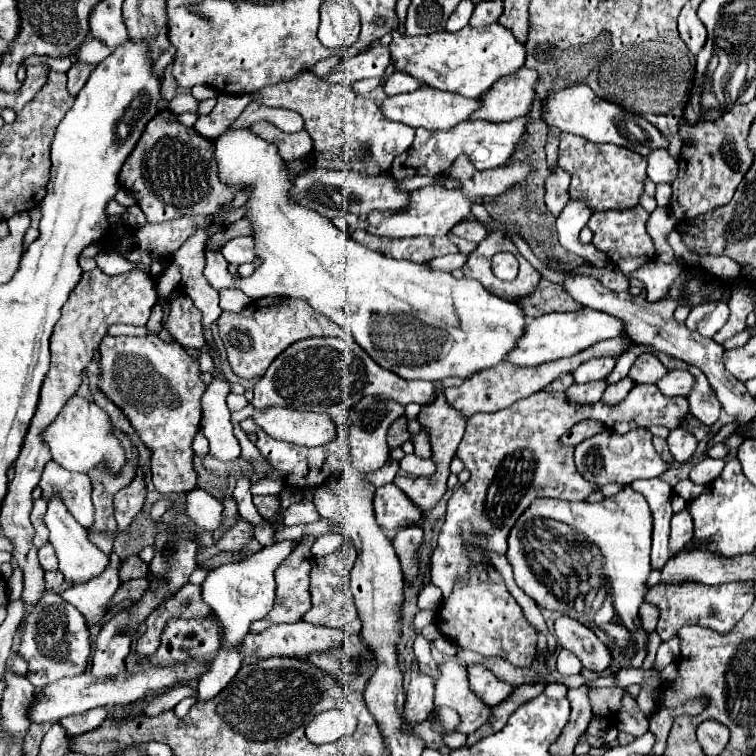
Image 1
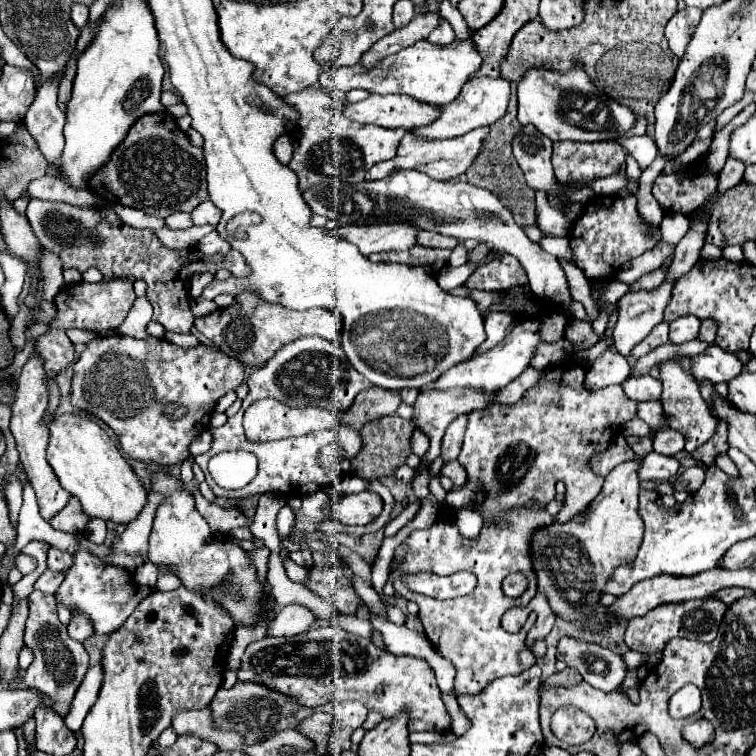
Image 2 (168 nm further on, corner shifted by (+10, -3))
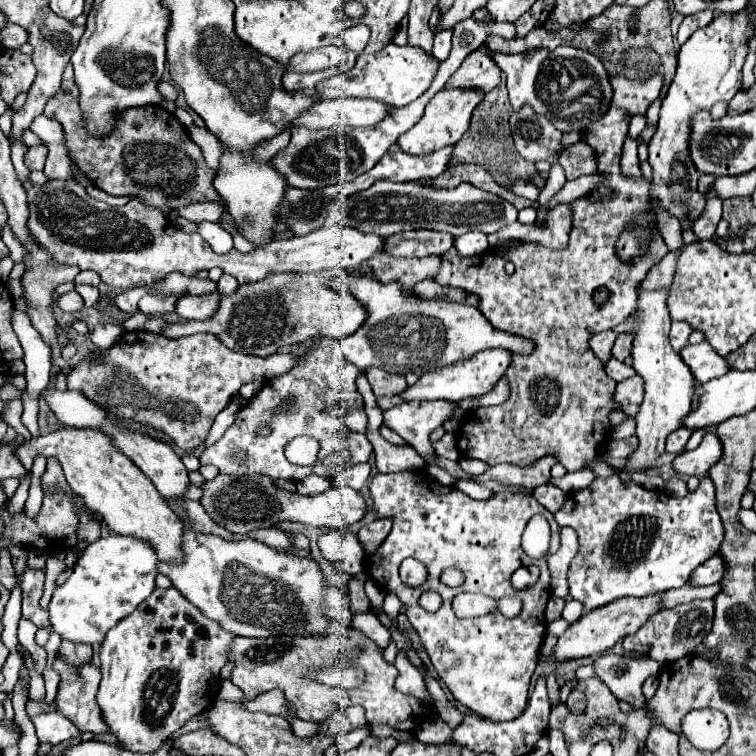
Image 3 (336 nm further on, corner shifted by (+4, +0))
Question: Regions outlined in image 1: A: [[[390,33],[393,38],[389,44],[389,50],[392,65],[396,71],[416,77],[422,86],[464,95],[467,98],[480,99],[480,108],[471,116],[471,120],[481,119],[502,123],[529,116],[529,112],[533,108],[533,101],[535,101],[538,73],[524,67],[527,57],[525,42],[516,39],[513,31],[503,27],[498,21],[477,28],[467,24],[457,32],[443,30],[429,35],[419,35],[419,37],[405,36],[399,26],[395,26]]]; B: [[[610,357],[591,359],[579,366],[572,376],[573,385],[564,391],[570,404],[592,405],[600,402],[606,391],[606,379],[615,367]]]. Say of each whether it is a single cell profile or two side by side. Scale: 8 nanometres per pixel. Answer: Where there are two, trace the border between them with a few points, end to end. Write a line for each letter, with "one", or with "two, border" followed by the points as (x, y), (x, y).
A: two, border (523, 66), (510, 74), (503, 75), (479, 98)
B: two, border (605, 380), (600, 379), (584, 383), (573, 382)

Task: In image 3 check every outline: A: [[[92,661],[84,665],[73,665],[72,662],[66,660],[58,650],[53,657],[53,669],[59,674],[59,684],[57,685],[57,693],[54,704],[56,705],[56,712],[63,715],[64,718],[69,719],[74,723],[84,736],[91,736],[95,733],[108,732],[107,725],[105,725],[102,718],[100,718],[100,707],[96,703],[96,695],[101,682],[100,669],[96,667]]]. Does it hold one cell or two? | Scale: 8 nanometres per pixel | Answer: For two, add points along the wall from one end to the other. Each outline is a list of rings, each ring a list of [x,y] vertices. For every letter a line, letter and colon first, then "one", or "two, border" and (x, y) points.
A: one

